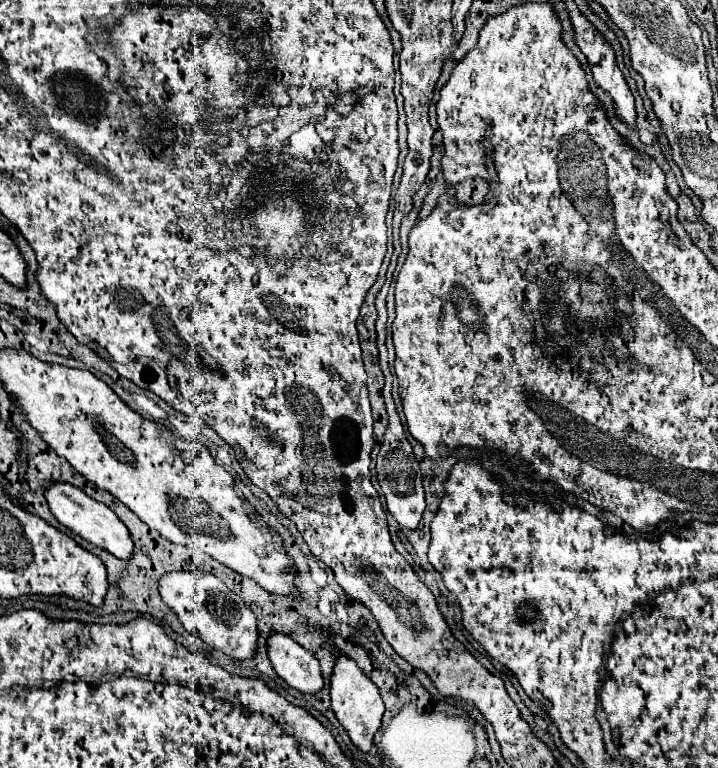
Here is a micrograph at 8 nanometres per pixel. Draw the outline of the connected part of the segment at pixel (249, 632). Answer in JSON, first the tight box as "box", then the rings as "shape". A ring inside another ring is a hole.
{"box":[160,572,260,660],"shape":[[[170,572],[160,580],[162,600],[178,614],[186,630],[200,632],[202,640],[216,650],[222,650],[230,658],[248,660],[256,654],[260,630],[256,626],[254,612],[244,600],[234,594],[224,582],[206,572]]]}

